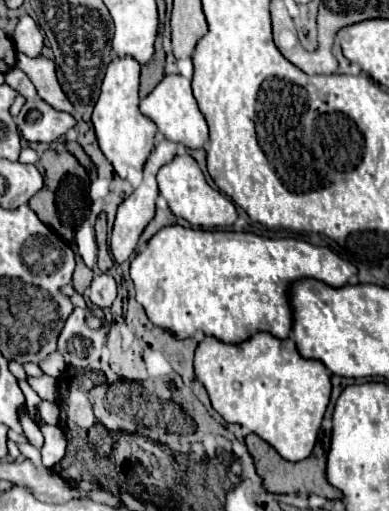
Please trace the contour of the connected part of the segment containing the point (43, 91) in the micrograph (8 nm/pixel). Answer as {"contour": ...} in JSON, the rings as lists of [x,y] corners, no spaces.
{"contour":[[[17,53],[17,67],[23,69],[29,75],[29,79],[33,81],[39,97],[43,101],[47,101],[53,109],[67,111],[67,113],[73,111],[69,99],[65,97],[57,77],[55,77],[55,63],[51,59],[45,59],[45,57],[31,59],[23,53]]]}

